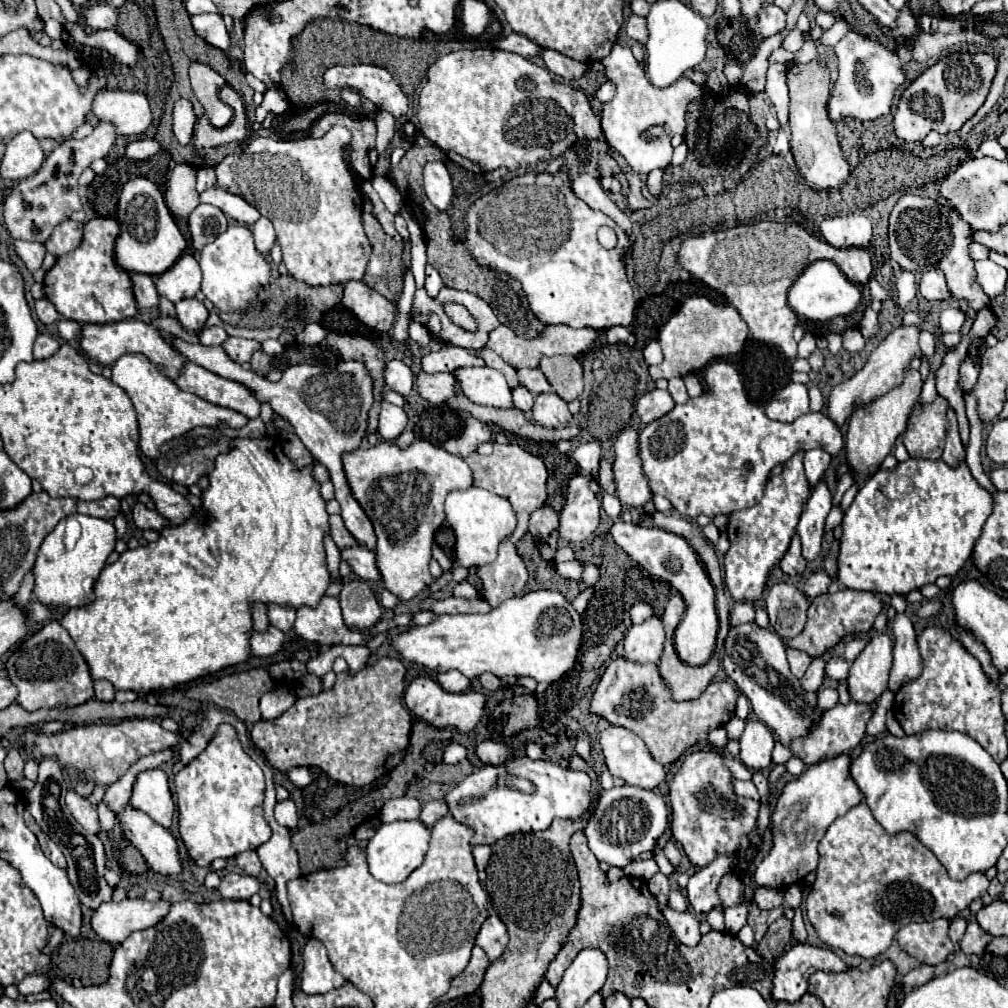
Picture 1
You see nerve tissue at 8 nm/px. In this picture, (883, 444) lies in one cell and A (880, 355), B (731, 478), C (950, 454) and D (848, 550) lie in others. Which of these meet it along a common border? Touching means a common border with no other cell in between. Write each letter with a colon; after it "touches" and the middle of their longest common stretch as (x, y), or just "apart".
A: touches (877, 397)
B: touches (843, 440)
C: apart
D: touches (868, 478)

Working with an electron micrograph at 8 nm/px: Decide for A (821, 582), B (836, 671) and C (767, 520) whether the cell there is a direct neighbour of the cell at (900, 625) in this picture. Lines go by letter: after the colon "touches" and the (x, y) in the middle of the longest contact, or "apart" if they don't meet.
A: apart
B: apart
C: apart

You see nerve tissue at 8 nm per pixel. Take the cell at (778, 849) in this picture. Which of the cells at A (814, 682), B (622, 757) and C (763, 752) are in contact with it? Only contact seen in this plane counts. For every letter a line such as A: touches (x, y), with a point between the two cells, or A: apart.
A: apart
B: apart
C: apart

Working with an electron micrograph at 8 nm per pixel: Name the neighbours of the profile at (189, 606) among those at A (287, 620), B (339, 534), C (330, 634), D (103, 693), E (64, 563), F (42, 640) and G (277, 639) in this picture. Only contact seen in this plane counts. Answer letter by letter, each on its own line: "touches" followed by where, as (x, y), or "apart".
A: touches (281, 604)
B: touches (328, 524)
C: touches (311, 605)
D: touches (108, 681)
E: touches (89, 603)
F: touches (77, 649)
G: touches (248, 643)

